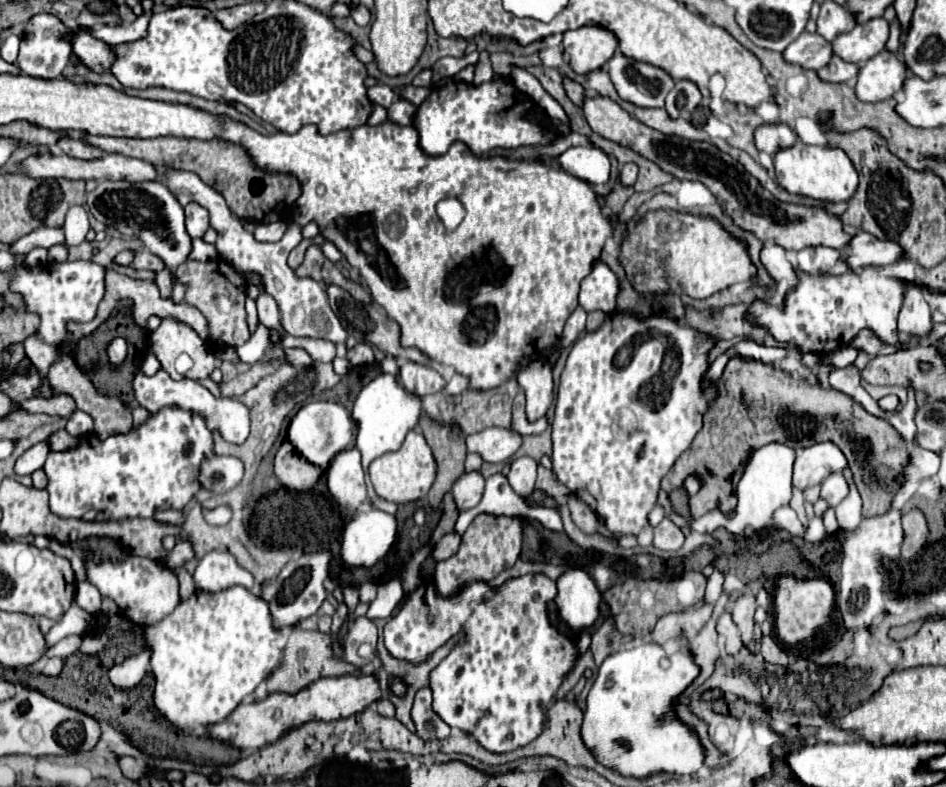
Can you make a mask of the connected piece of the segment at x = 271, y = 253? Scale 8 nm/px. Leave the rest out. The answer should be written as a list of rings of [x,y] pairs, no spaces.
[[[172,168],[162,170],[162,172],[166,172],[166,186],[174,192],[174,196],[178,196],[178,202],[182,206],[186,206],[188,202],[198,202],[200,206],[204,206],[210,212],[210,226],[218,232],[216,248],[218,248],[222,260],[226,260],[242,276],[248,276],[248,274],[260,276],[266,294],[270,294],[278,304],[282,328],[288,334],[296,338],[322,338],[322,340],[330,340],[334,344],[346,342],[348,332],[342,328],[340,320],[334,316],[334,312],[326,300],[326,292],[322,292],[322,284],[312,278],[298,278],[296,272],[286,264],[290,250],[294,246],[298,246],[298,242],[302,240],[302,234],[300,234],[302,228],[298,224],[290,224],[286,234],[278,242],[272,242],[272,244],[258,242],[242,226],[238,216],[230,212],[222,194],[216,192],[214,188],[210,188],[208,184],[204,184],[194,172],[182,172],[182,170],[172,170]]]

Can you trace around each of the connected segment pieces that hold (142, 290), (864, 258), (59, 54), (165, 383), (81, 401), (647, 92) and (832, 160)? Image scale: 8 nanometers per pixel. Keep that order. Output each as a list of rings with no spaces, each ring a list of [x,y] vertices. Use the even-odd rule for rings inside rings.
[[[104,268],[104,282],[105,294],[102,302],[98,304],[98,314],[96,314],[96,318],[88,323],[70,321],[66,325],[66,332],[72,334],[77,340],[95,331],[109,318],[119,300],[125,298],[134,302],[134,308],[136,308],[136,310],[134,310],[134,324],[145,329],[148,334],[150,331],[147,328],[147,320],[152,314],[156,314],[156,316],[160,316],[160,318],[173,317],[180,322],[184,322],[184,324],[188,324],[188,326],[192,326],[202,340],[208,340],[208,338],[210,338],[210,336],[208,336],[208,328],[206,328],[206,318],[202,316],[202,312],[198,312],[196,308],[190,308],[190,306],[184,304],[184,302],[182,302],[182,304],[175,304],[172,300],[162,300],[162,298],[160,298],[160,292],[158,292],[158,286],[156,286],[154,282],[134,280],[134,278],[130,278],[130,276],[124,276],[124,274],[116,272],[114,268]]]
[[[854,232],[850,242],[844,246],[844,252],[848,252],[842,262],[848,268],[856,266],[880,266],[880,264],[896,264],[902,256],[902,248],[894,242],[884,242],[868,232]]]
[[[36,14],[32,20],[28,20],[28,24],[20,36],[22,42],[20,42],[18,66],[22,68],[22,72],[28,76],[34,76],[34,78],[42,78],[42,80],[60,78],[64,66],[68,64],[70,52],[72,52],[70,44],[64,40],[64,36],[70,32],[74,32],[74,28],[68,28],[52,14]]]
[[[160,370],[156,376],[144,376],[142,372],[138,372],[134,378],[134,392],[136,392],[138,404],[152,414],[162,410],[164,406],[178,406],[196,416],[202,416],[208,428],[212,432],[218,432],[230,444],[244,444],[250,434],[250,408],[246,404],[232,398],[214,398],[204,386],[200,386],[190,378],[176,382],[164,370]]]
[[[60,356],[60,358],[56,358],[54,364],[50,366],[48,380],[50,380],[50,388],[52,388],[54,396],[56,396],[56,394],[68,394],[68,396],[74,398],[78,410],[90,414],[94,422],[94,434],[96,434],[100,440],[106,440],[108,436],[114,436],[114,434],[126,434],[126,432],[132,430],[132,422],[124,422],[127,418],[123,416],[124,407],[127,407],[130,412],[131,409],[117,397],[96,394],[96,390],[94,390],[94,386],[91,383],[90,375],[83,373],[81,369],[76,366],[72,356]],[[103,416],[106,416],[106,420],[102,418]]]
[[[620,52],[608,60],[608,70],[618,96],[640,108],[662,108],[664,98],[674,88],[674,80],[660,68],[626,60]]]
[[[798,142],[794,148],[788,148],[786,152],[778,152],[774,156],[776,164],[776,178],[782,188],[786,188],[790,194],[808,196],[820,202],[846,202],[854,196],[858,188],[858,172],[850,158],[842,150],[826,150],[820,146],[808,146],[804,142]]]

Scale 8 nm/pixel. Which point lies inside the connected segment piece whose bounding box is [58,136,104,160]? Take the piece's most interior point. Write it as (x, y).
(75, 148)

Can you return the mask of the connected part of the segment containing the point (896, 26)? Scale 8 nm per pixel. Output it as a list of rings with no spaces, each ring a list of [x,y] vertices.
[[[895,18],[890,24],[890,35],[886,44],[886,49],[899,55],[899,37],[900,37],[900,23],[897,18]]]

